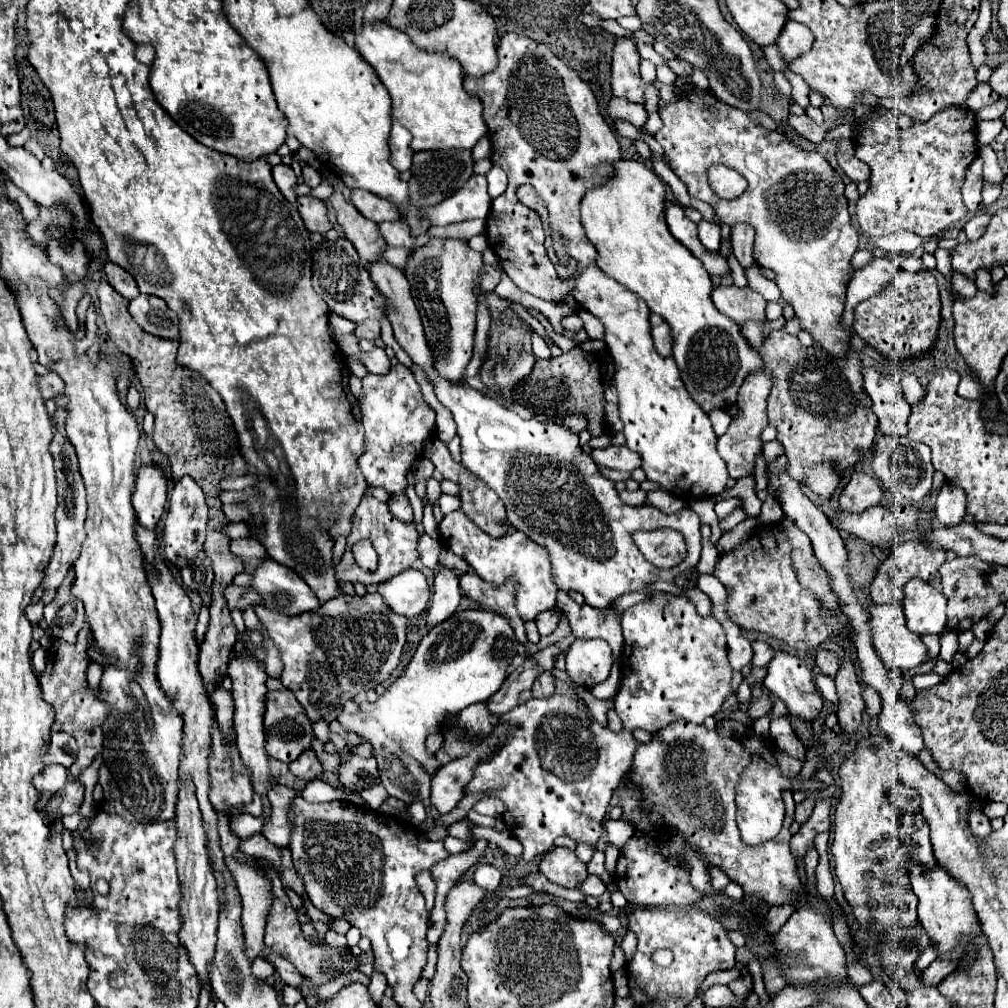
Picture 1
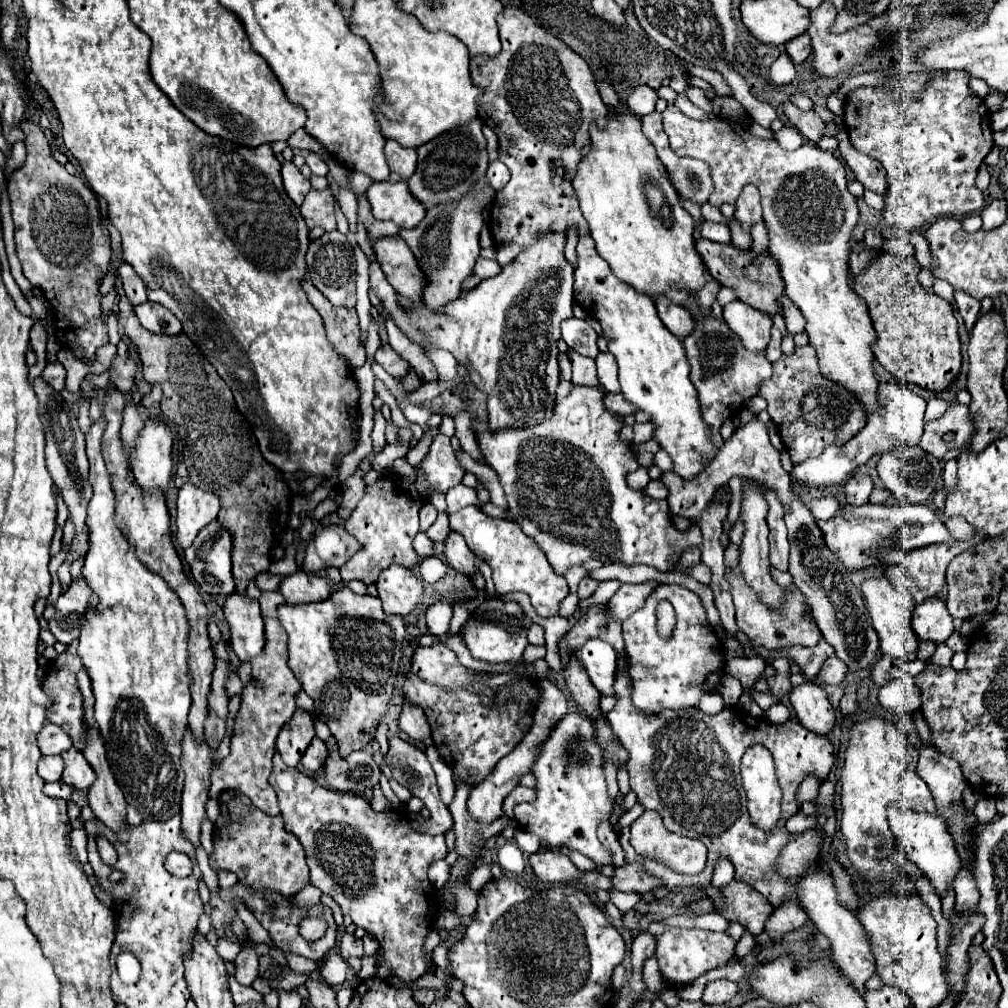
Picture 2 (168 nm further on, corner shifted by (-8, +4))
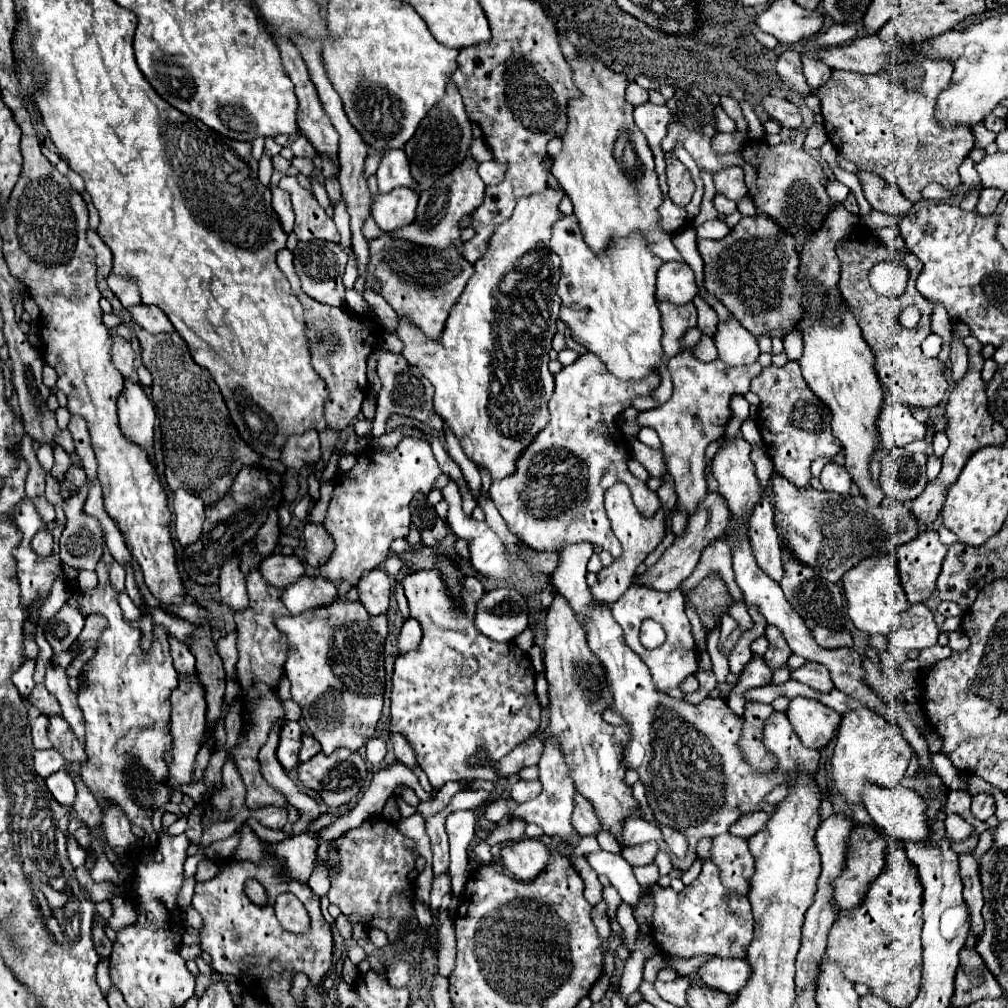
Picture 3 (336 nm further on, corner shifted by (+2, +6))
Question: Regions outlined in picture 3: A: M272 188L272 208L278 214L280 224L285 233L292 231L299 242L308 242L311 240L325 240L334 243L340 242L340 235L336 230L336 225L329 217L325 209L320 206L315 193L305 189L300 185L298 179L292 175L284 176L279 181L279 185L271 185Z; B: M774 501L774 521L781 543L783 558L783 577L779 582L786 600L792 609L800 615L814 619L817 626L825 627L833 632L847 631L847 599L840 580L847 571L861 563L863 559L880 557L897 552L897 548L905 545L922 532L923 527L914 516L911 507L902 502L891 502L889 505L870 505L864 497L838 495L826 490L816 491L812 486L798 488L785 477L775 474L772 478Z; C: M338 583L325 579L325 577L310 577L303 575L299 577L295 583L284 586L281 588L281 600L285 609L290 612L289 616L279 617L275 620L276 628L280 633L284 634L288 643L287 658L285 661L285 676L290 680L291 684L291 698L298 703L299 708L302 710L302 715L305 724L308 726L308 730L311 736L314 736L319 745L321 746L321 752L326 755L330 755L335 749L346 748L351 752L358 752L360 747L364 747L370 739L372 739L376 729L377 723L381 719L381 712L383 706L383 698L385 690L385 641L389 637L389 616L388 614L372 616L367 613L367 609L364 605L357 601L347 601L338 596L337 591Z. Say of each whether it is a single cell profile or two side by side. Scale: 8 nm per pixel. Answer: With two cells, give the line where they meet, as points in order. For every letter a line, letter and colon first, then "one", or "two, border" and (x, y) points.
A: two, border (278, 185), (289, 195), (294, 213), (293, 230)
B: two, border (782, 545), (785, 545), (799, 560), (807, 564), (820, 576), (832, 582), (839, 581)
C: two, border (337, 595), (325, 604), (308, 608), (296, 614), (290, 614)

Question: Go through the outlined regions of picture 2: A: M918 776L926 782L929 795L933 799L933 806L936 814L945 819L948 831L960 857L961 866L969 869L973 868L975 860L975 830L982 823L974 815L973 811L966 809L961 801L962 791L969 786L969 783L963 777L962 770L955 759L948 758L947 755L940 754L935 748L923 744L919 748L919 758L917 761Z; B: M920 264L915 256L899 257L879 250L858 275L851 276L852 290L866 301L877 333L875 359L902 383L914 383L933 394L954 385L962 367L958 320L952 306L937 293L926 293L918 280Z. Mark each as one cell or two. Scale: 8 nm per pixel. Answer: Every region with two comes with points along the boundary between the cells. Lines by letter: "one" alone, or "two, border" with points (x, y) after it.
A: one
B: one

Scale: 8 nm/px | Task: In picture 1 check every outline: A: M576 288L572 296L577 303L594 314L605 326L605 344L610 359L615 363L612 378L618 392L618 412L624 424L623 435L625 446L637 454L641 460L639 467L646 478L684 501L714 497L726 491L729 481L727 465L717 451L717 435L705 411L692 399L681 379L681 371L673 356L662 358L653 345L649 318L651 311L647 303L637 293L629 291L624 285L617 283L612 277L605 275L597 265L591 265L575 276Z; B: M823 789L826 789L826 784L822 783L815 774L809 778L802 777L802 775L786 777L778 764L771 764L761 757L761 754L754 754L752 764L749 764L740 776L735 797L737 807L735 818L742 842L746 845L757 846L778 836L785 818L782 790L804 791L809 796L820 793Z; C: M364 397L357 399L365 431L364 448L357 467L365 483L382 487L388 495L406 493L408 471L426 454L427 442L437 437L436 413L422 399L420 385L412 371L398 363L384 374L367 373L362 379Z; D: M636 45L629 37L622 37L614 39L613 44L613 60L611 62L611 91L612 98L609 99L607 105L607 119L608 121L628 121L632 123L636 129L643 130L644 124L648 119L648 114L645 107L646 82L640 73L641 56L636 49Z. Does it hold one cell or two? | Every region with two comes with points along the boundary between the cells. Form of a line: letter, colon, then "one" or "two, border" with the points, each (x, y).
A: one
B: one
C: one
D: two, border (613, 96), (627, 98), (642, 105)

